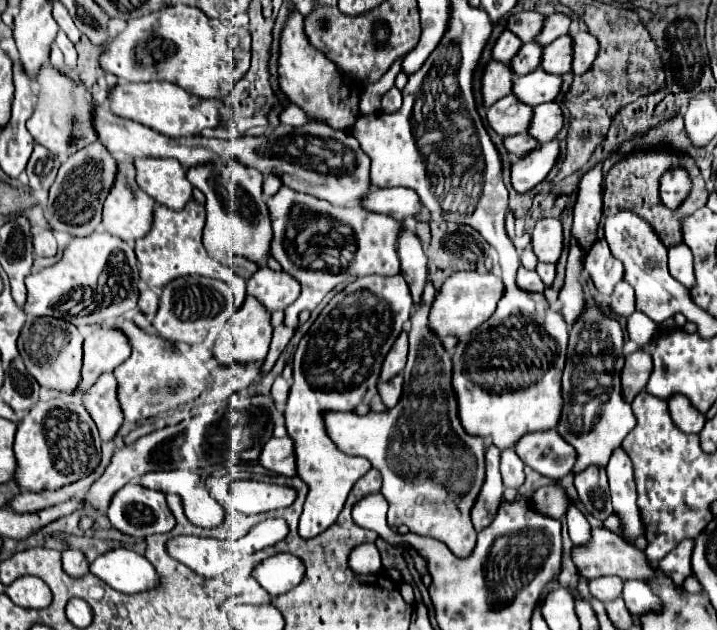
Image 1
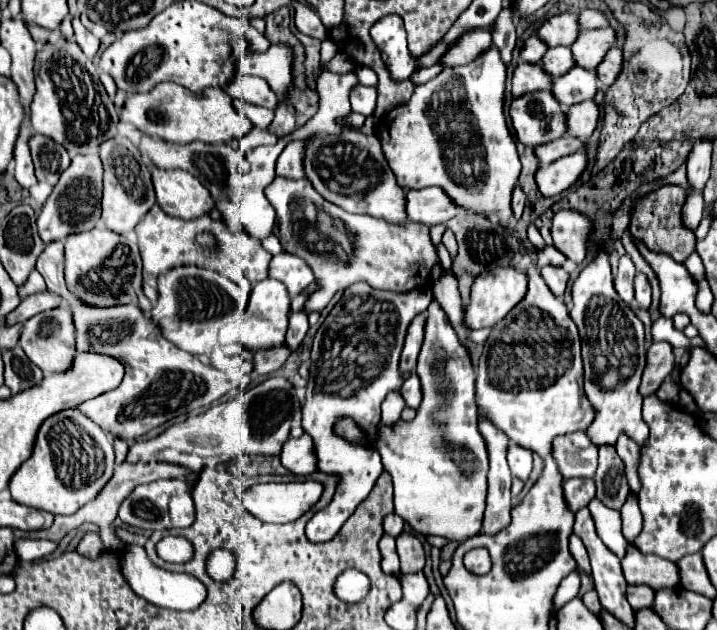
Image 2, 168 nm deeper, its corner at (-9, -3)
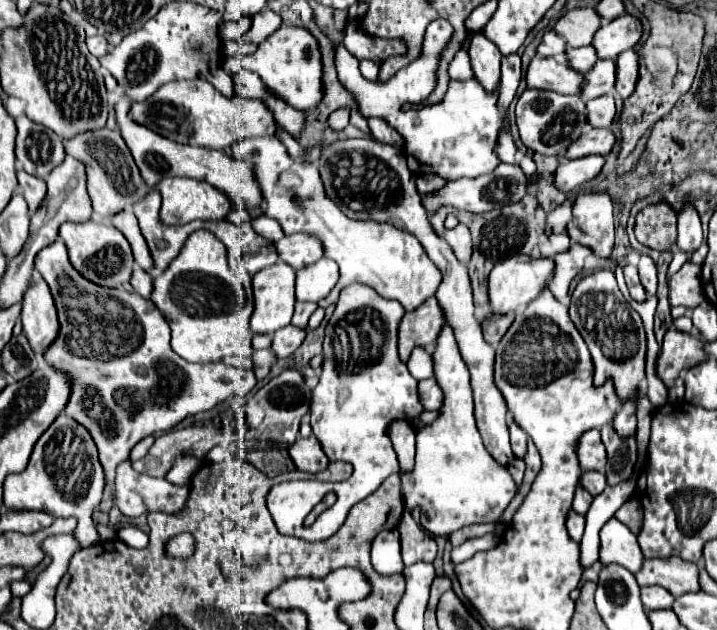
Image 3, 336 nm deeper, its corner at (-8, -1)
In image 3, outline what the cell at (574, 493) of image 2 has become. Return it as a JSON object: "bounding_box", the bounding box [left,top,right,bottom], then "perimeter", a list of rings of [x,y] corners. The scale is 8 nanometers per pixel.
{"bounding_box":[582,470,606,494],"perimeter":[[[588,470],[582,474],[582,486],[592,494],[600,494],[606,488],[606,478],[604,472],[596,472],[596,470]]]}

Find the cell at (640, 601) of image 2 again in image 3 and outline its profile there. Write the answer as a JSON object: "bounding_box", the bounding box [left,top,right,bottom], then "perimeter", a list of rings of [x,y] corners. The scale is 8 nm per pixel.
{"bounding_box":[642,586,676,610],"perimeter":[[[648,586],[642,588],[642,602],[646,610],[668,610],[668,608],[660,608],[660,606],[672,606],[676,598],[672,594],[668,594],[668,590],[660,588],[660,586]]]}

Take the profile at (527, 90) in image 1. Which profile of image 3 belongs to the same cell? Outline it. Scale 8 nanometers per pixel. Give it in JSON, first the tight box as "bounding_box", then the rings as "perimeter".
{"bounding_box":[580,60,616,98],"perimeter":[[[600,60],[596,66],[586,74],[586,84],[582,88],[580,98],[598,98],[604,94],[614,92],[616,84],[616,62],[614,60]]]}

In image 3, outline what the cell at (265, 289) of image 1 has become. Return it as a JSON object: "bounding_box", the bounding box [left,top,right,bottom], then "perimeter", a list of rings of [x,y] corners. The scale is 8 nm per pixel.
{"bounding_box":[276,234,324,270],"perimeter":[[[294,234],[284,236],[276,242],[280,260],[288,262],[294,270],[300,270],[324,256],[324,246],[314,234]]]}

